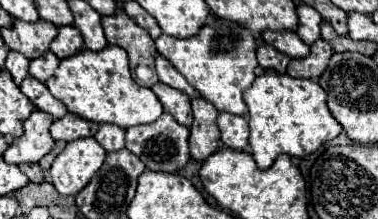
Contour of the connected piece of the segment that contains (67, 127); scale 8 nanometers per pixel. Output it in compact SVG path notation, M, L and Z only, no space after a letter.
M67 113L65 117L61 119L55 119L53 125L51 125L51 135L53 139L61 139L61 141L75 141L75 139L81 139L81 137L91 137L95 135L99 129L97 123L91 123L87 119L81 119L81 117L75 117L73 113Z

